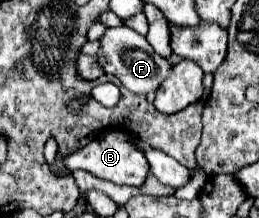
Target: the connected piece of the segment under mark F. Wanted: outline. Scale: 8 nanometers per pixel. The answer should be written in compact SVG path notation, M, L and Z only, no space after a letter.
M128 26L108 28L104 32L104 36L98 38L98 42L100 42L100 50L94 54L94 58L100 64L100 68L104 70L104 74L116 76L122 82L122 86L132 90L132 92L138 92L138 94L156 92L172 70L168 60L158 56L154 52L154 48L150 48L148 40L144 36L140 36L138 32L134 32L132 28L128 28Z

